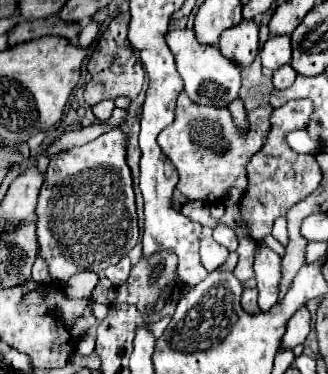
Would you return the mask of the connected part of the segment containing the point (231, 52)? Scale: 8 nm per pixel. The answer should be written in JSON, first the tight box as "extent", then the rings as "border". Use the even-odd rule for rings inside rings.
{"extent":[220,20,258,68],"border":[[[242,20],[238,26],[228,28],[220,38],[220,52],[234,64],[248,68],[258,54],[258,22]]]}

